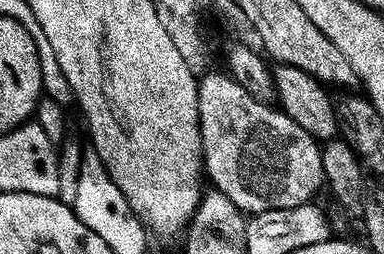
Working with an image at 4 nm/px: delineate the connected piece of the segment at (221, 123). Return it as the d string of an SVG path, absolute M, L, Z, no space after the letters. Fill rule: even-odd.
M207 71L198 78L199 82L199 130L203 136L203 163L205 166L206 176L211 176L210 184L216 189L220 189L227 198L232 201L244 214L252 215L261 212L269 212L273 209L289 209L297 208L308 204L312 200L314 193L324 188L323 168L321 167L321 155L323 150L320 142L314 137L310 137L301 127L297 127L297 123L293 123L293 119L289 119L289 115L274 104L267 104L258 101L253 96L246 93L244 87L238 84L234 78L228 76L226 72L212 73Z

